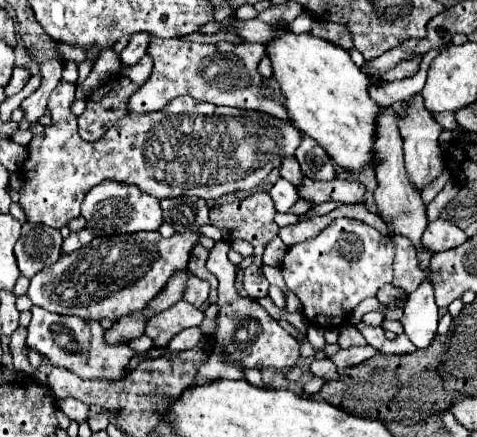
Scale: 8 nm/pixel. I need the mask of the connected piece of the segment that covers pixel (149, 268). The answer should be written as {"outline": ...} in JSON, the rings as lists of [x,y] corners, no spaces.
{"outline":[[[203,226],[197,232],[181,232],[171,238],[163,238],[159,232],[135,232],[121,236],[93,238],[85,248],[61,256],[57,264],[43,268],[33,276],[29,286],[29,300],[55,314],[79,316],[85,320],[121,320],[123,316],[141,312],[147,304],[159,296],[169,278],[183,270],[189,274],[183,300],[193,306],[203,306],[209,296],[209,282],[189,272],[189,256],[199,244],[199,236],[221,240],[221,232],[215,226]]]}

